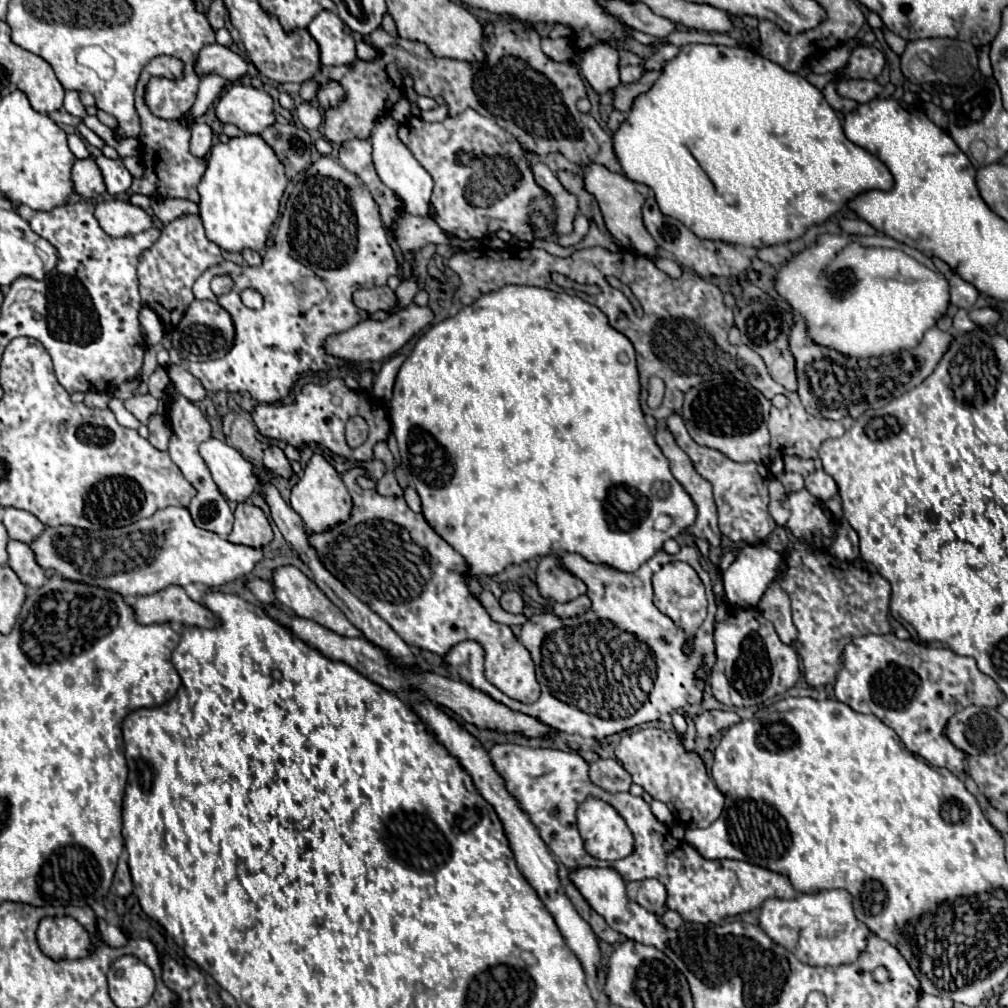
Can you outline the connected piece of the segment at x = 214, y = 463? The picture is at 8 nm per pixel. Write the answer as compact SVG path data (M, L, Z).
M209 438L199 444L199 454L209 468L213 482L227 500L245 502L251 496L257 486L257 472L235 448Z

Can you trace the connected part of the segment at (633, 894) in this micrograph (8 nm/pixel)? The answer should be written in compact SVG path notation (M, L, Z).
M637 880L627 882L625 886L627 898L643 906L647 912L653 912L661 916L661 912L667 912L667 890L659 880Z

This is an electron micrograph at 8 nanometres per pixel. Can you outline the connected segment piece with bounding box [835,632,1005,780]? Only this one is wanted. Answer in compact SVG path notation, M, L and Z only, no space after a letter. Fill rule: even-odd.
M891 632L885 636L867 634L853 638L843 650L843 662L845 666L839 670L835 682L839 702L851 706L855 712L877 716L897 732L907 750L965 780L965 752L949 742L945 726L961 708L971 704L997 708L1005 700L995 680L985 676L973 658L959 656L949 648L931 648L913 640L899 640Z

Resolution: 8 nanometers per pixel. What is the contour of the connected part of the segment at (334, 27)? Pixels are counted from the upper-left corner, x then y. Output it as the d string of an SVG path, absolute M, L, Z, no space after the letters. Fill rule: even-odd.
M319 12L307 30L319 44L323 66L351 64L357 60L355 40L349 32L345 32L345 22L335 12Z

